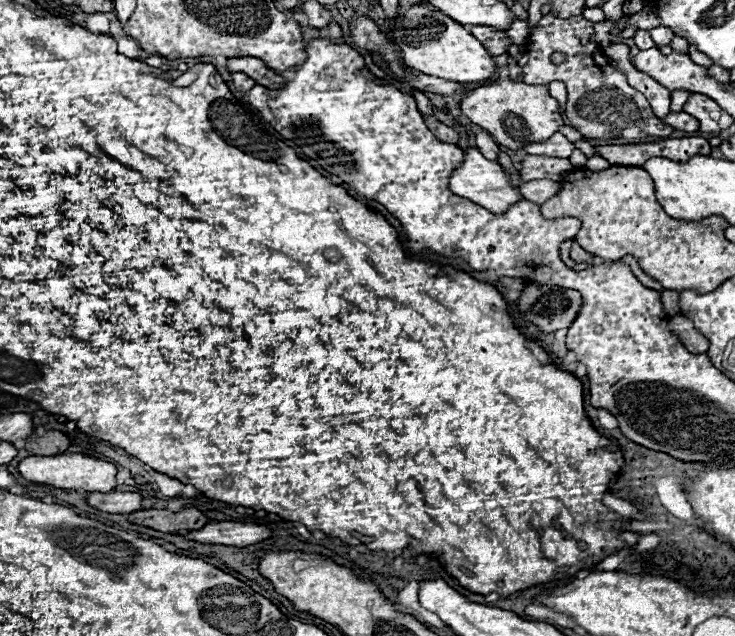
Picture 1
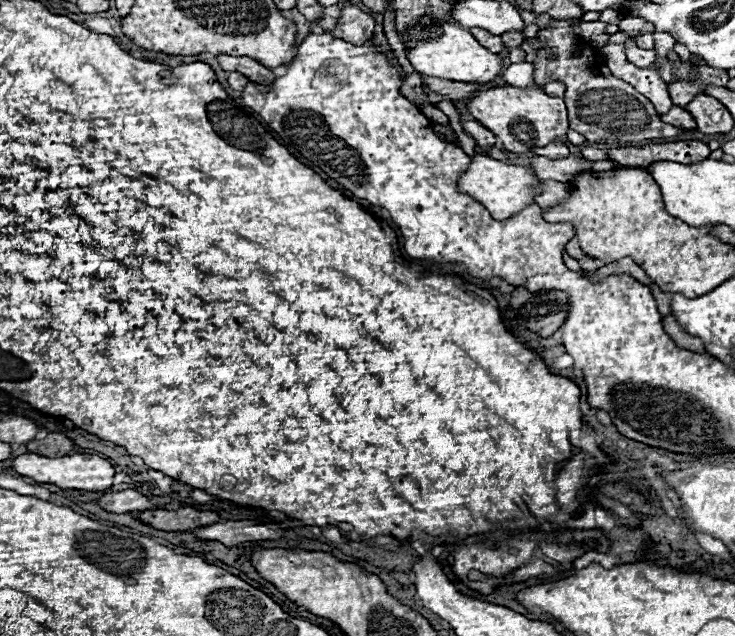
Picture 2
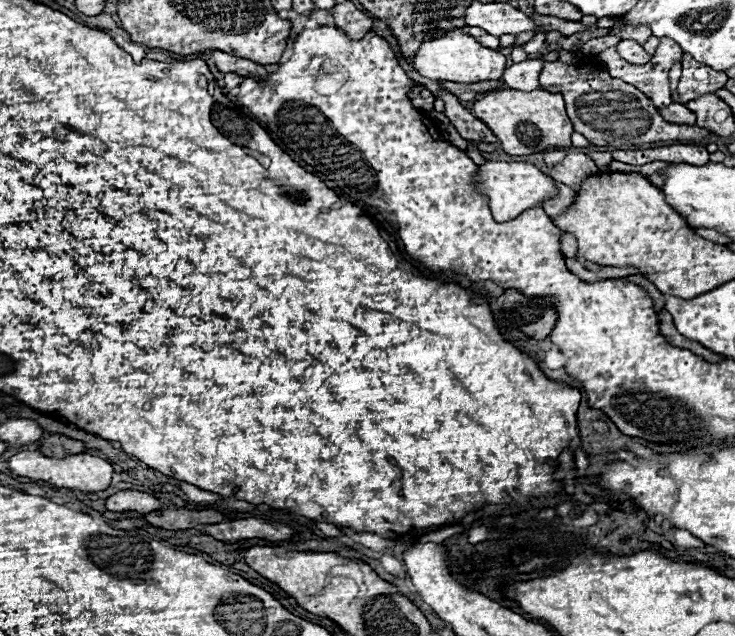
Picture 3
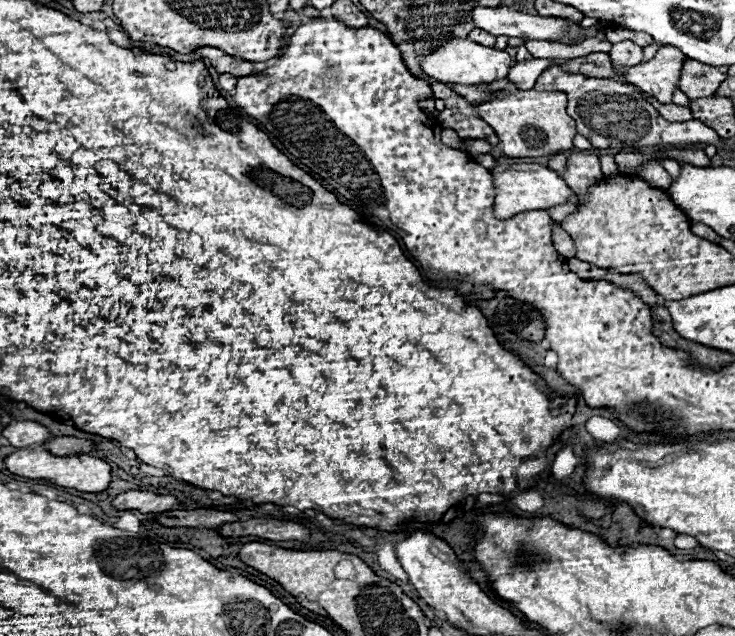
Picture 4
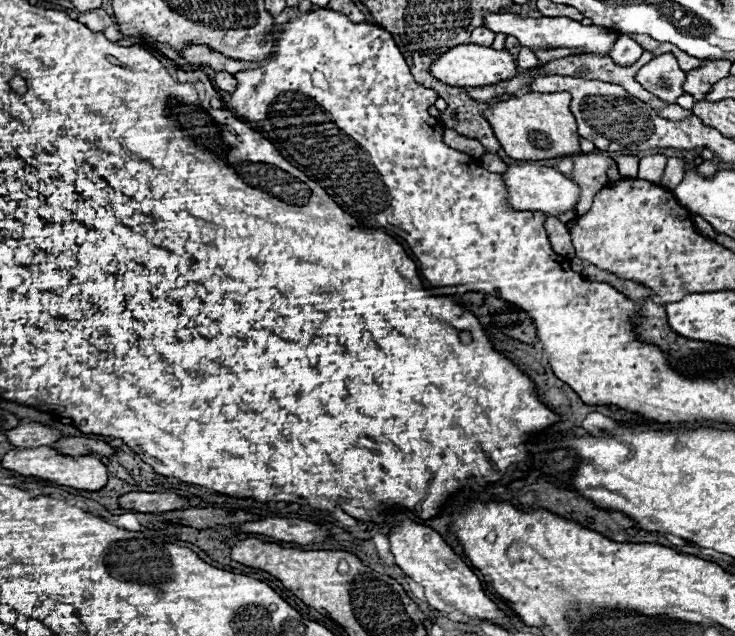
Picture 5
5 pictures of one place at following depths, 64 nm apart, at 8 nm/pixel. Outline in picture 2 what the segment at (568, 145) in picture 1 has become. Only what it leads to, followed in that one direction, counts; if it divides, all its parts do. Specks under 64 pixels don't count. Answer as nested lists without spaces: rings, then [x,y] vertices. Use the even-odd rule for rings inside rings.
[[[552,142],[544,148],[536,148],[532,150],[534,154],[540,154],[540,156],[546,156],[546,158],[552,158],[552,160],[558,160],[558,158],[566,158],[570,154],[568,146],[564,142]]]

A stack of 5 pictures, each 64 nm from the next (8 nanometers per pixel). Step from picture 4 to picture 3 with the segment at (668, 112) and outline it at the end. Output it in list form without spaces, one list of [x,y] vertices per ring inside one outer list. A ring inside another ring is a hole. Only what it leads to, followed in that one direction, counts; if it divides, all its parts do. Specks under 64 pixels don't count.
[[[672,102],[668,108],[662,110],[662,118],[674,124],[694,124],[696,122],[694,114],[684,104],[676,104],[676,102]]]

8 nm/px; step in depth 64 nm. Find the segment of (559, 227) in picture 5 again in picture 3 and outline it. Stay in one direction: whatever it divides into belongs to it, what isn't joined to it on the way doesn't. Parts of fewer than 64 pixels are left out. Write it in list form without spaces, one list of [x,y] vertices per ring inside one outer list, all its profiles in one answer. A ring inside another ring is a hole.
[[[562,234],[560,236],[560,252],[566,256],[566,258],[574,258],[578,254],[578,248],[576,248],[576,238],[572,234]]]

